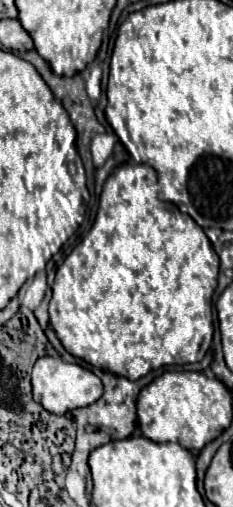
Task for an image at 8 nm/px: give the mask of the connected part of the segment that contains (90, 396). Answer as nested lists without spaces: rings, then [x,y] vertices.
[[[40,357],[32,369],[31,386],[34,401],[54,415],[88,407],[102,395],[102,381],[92,371],[74,363],[66,363],[62,358]]]

